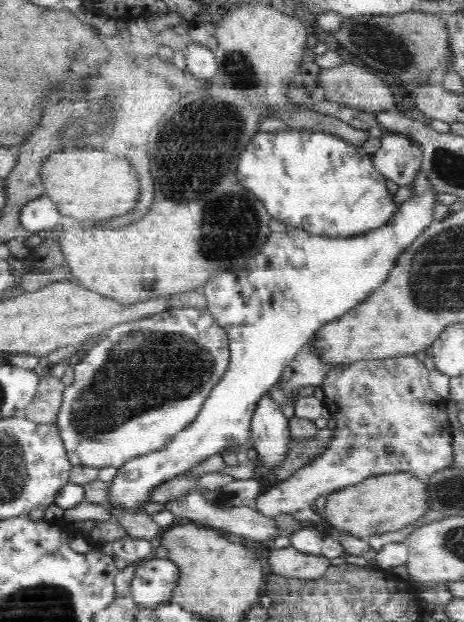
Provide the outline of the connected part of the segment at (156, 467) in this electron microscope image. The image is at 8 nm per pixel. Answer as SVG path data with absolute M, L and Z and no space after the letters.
M417 172L411 185L411 197L399 205L398 212L388 221L388 226L354 237L338 238L310 235L305 230L291 227L284 233L271 232L268 235L269 239L254 258L228 272L217 274L206 282L203 293L207 300L207 309L228 336L231 357L228 371L212 390L198 416L184 430L172 437L166 448L129 459L118 469L116 477L111 480L114 486L110 488L112 504L120 506L114 509L143 509L150 503L151 494L166 480L186 473L220 450L229 450L238 444L245 444L250 437L251 420L256 404L277 384L285 367L303 350L319 328L364 302L364 298L368 298L368 294L372 294L372 290L376 290L376 287L388 278L400 254L412 246L412 242L434 222L436 190L428 181L426 173Z

